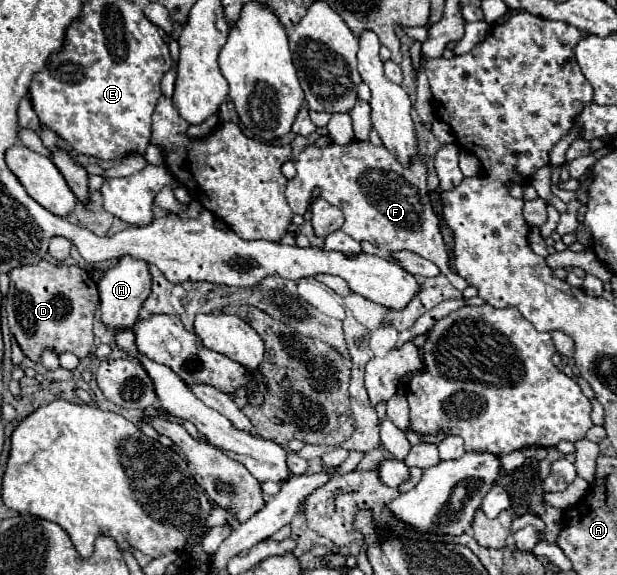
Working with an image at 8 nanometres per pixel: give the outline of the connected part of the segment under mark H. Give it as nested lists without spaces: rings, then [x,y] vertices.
[[[123,255],[119,263],[109,269],[103,279],[97,283],[99,287],[99,299],[101,299],[101,319],[107,327],[111,329],[123,329],[123,327],[133,327],[139,319],[139,309],[143,307],[145,299],[151,293],[151,273],[149,265],[141,259],[135,259],[131,255]]]

